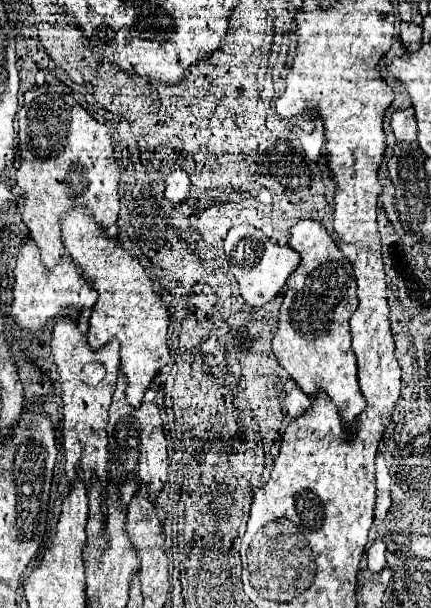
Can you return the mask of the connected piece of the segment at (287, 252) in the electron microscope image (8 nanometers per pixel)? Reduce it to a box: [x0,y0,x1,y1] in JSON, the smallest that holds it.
[223,224,299,306]

